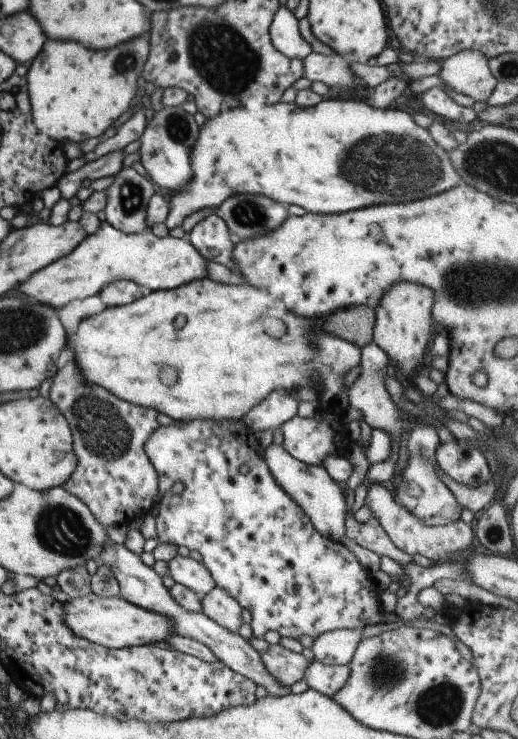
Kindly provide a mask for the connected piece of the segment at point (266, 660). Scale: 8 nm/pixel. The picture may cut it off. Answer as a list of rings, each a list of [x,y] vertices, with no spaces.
[[[269,645],[267,652],[260,657],[266,672],[276,678],[280,685],[286,687],[289,687],[296,680],[301,680],[305,668],[310,663],[310,660],[303,657],[301,653],[278,645]]]

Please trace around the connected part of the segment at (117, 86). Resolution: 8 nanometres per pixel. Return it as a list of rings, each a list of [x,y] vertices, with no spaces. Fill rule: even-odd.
[[[47,38],[41,48],[41,52],[33,58],[27,70],[27,90],[29,90],[29,102],[33,106],[33,118],[35,124],[43,134],[53,140],[67,140],[81,142],[86,138],[97,137],[113,120],[129,108],[129,100],[135,96],[137,90],[137,78],[139,72],[147,60],[147,38],[133,38],[129,42],[123,42],[119,46],[107,48],[107,50],[91,50],[81,46],[79,42],[67,42],[67,40],[51,40]]]

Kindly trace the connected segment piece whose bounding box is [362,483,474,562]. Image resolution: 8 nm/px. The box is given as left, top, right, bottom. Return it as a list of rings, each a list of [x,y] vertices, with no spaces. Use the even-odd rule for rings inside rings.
[[[369,483],[366,486],[363,506],[377,519],[389,540],[404,553],[421,554],[432,562],[447,562],[455,556],[463,554],[472,547],[473,527],[462,521],[451,521],[446,525],[432,526],[421,525],[401,505],[395,502],[391,492],[384,484]]]

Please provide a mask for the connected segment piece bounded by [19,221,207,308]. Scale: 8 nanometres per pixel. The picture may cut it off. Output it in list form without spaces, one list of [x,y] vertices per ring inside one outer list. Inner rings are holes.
[[[101,221],[94,233],[83,237],[69,254],[35,272],[25,284],[19,286],[19,290],[53,308],[61,308],[71,300],[83,300],[97,294],[102,286],[117,279],[133,281],[136,285],[158,291],[207,277],[203,259],[187,239],[169,235],[159,238],[150,230],[126,233]]]

